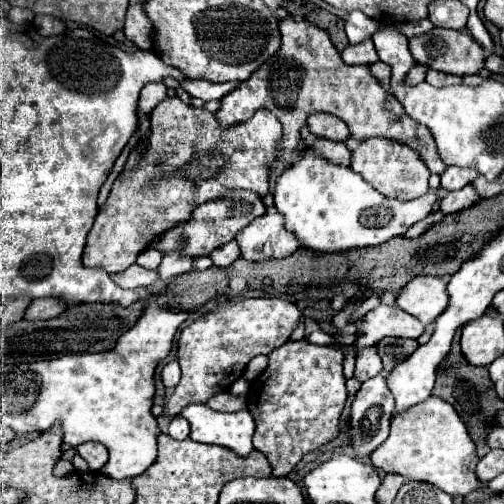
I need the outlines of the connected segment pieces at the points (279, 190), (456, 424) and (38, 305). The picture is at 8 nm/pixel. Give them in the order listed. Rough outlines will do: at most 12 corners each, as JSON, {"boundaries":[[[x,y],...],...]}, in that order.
{"boundaries":[[[311,147],[277,179],[275,207],[305,247],[401,237],[433,190],[387,199]],[[435,395],[393,413],[383,473],[463,497],[483,487],[475,443]],[[41,297],[29,305],[25,319],[53,319],[69,303]]]}

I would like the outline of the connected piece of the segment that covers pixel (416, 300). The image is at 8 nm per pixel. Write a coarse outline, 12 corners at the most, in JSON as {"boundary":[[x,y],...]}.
{"boundary":[[417,277],[395,305],[423,325],[449,303],[441,277]]}

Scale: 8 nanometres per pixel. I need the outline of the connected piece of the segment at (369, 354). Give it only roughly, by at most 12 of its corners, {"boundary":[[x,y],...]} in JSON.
{"boundary":[[375,347],[365,349],[355,363],[359,383],[381,373]]}

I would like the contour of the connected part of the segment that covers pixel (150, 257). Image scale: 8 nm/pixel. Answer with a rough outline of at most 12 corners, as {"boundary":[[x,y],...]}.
{"boundary":[[145,249],[137,257],[137,265],[145,269],[157,269],[161,253]]}

